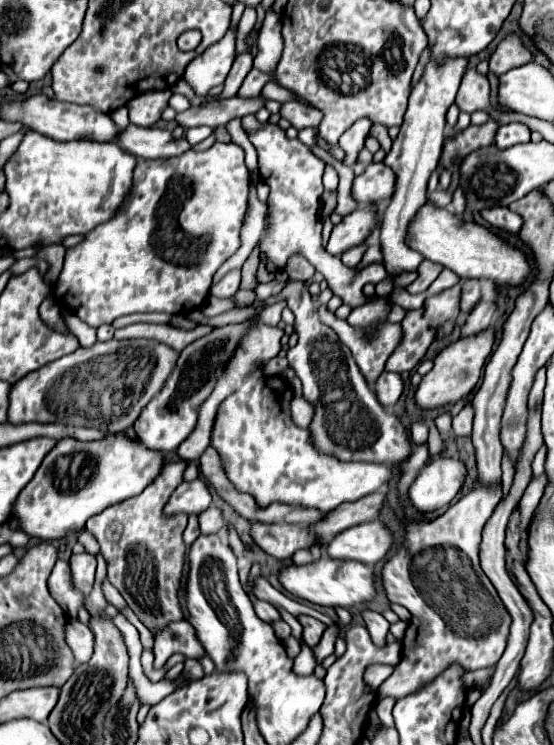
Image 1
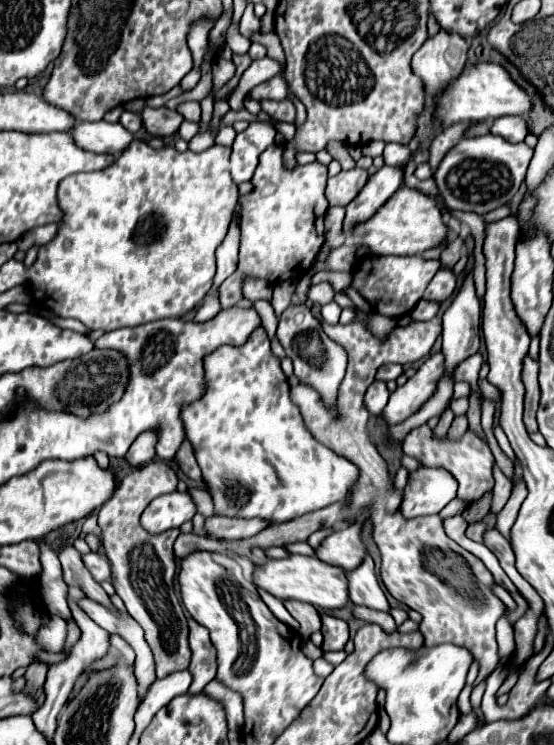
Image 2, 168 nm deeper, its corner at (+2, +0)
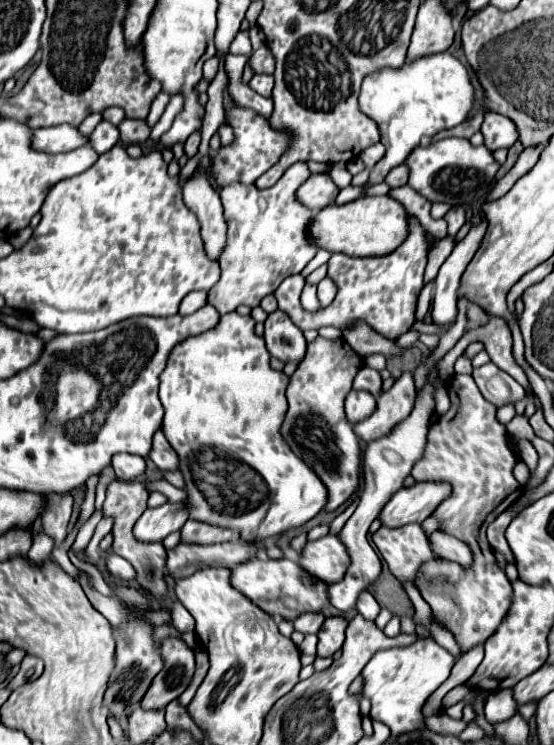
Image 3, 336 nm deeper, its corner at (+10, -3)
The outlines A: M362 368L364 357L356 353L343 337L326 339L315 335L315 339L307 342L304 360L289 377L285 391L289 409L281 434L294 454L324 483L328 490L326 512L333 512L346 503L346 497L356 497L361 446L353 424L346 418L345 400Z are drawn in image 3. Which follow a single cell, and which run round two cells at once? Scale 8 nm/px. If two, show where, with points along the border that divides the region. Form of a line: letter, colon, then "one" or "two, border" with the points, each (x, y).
A: one

